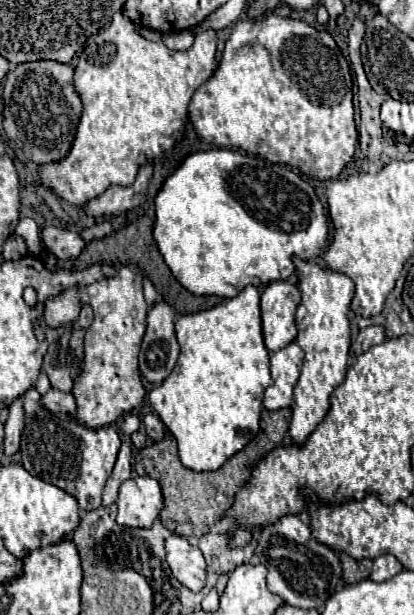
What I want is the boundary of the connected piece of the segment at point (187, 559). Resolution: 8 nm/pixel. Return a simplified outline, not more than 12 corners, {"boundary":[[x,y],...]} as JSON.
{"boundary":[[186,538],[166,540],[166,560],[180,584],[200,592],[206,560]]}

